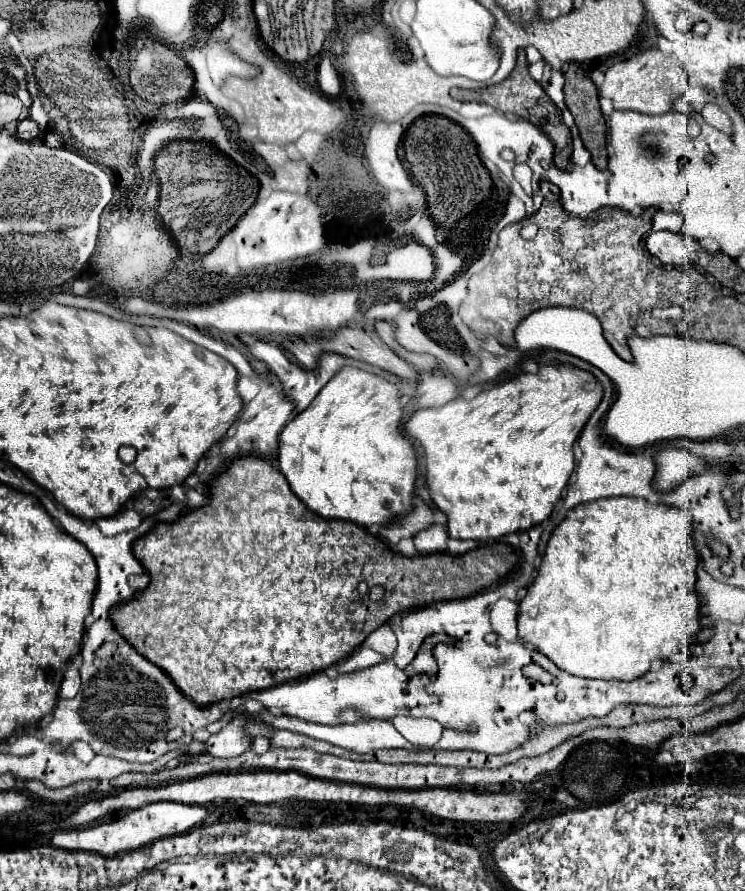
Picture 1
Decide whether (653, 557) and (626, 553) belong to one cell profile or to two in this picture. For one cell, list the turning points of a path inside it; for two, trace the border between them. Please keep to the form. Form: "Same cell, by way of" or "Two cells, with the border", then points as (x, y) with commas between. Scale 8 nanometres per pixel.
Same cell, by way of (639, 555)

